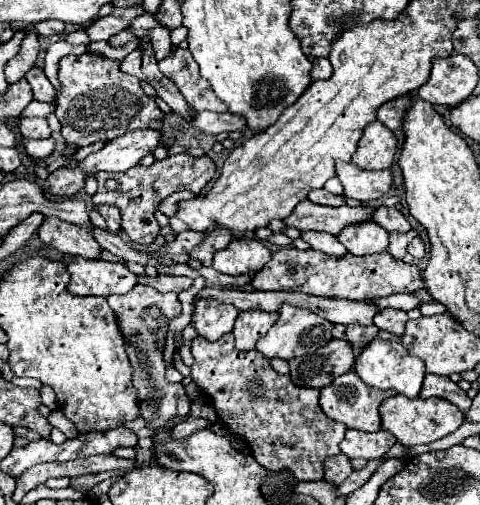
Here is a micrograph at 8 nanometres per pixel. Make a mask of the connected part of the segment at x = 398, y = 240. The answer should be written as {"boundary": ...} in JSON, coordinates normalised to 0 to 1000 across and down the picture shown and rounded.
{"boundary":[[[856,453],[854,459],[846,459],[846,463],[829,463],[829,459],[817,459],[813,463],[813,487],[808,487],[808,495],[813,495],[813,503],[821,507],[821,511],[833,511],[833,515],[842,515],[846,511],[846,483],[865,471],[871,465],[869,457]]]}

